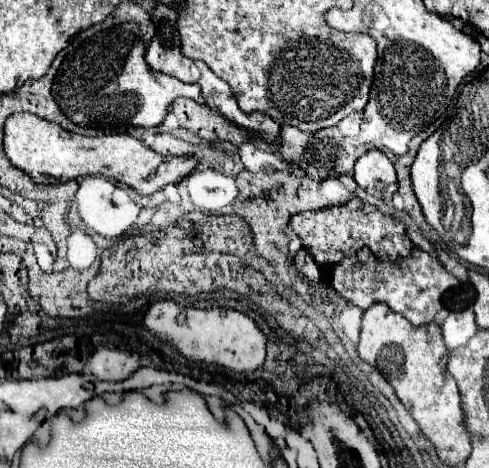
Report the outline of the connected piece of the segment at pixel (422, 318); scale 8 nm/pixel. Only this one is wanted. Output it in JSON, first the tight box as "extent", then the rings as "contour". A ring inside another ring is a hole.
{"extent":[331,247,459,327],"contour":[[[363,247],[357,255],[343,259],[341,265],[333,267],[331,285],[339,297],[347,303],[365,311],[373,303],[387,303],[391,311],[403,315],[413,327],[433,323],[435,315],[441,311],[441,297],[459,281],[445,271],[445,267],[433,259],[429,253],[415,249],[411,259],[403,259],[401,265],[395,263],[377,263],[367,247]]]}

